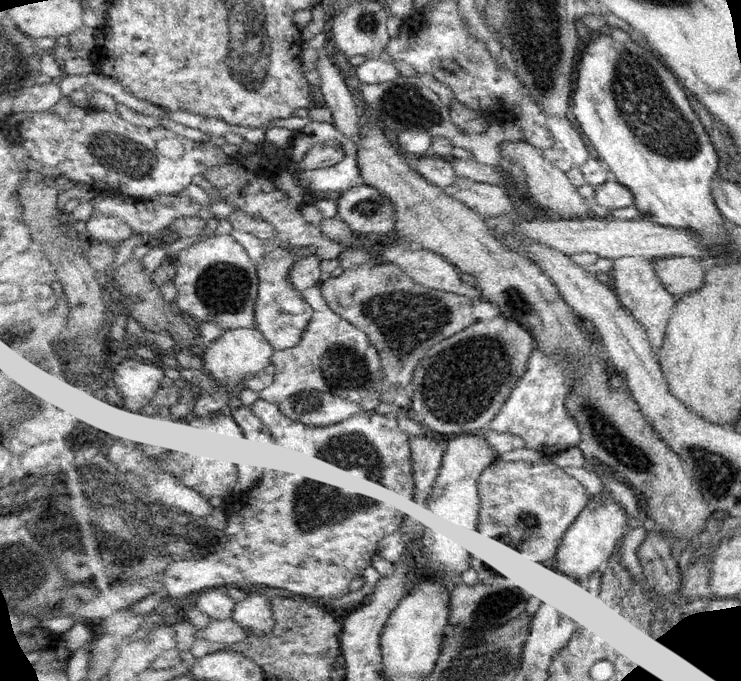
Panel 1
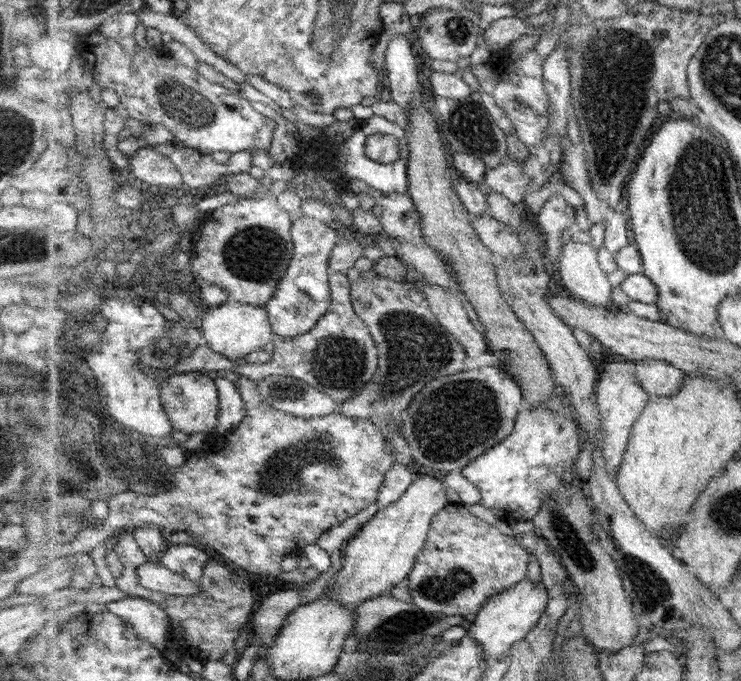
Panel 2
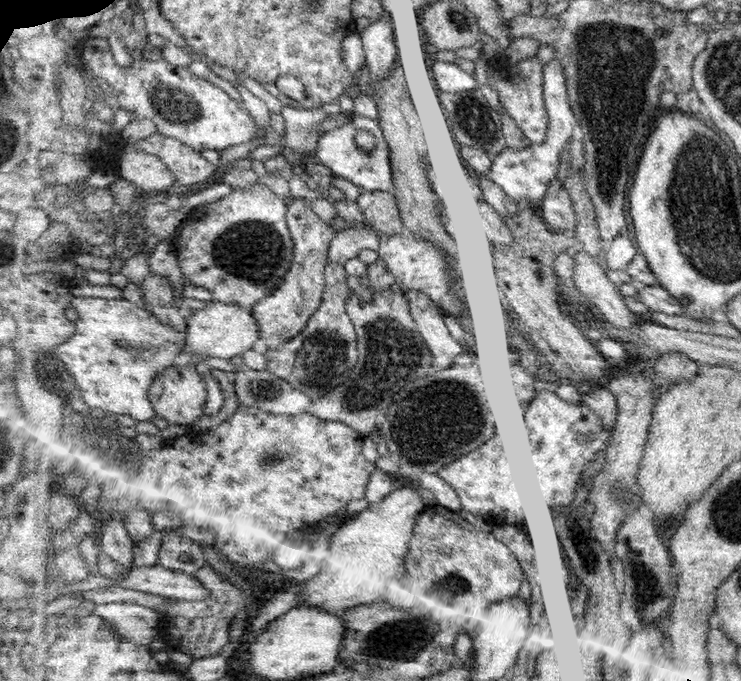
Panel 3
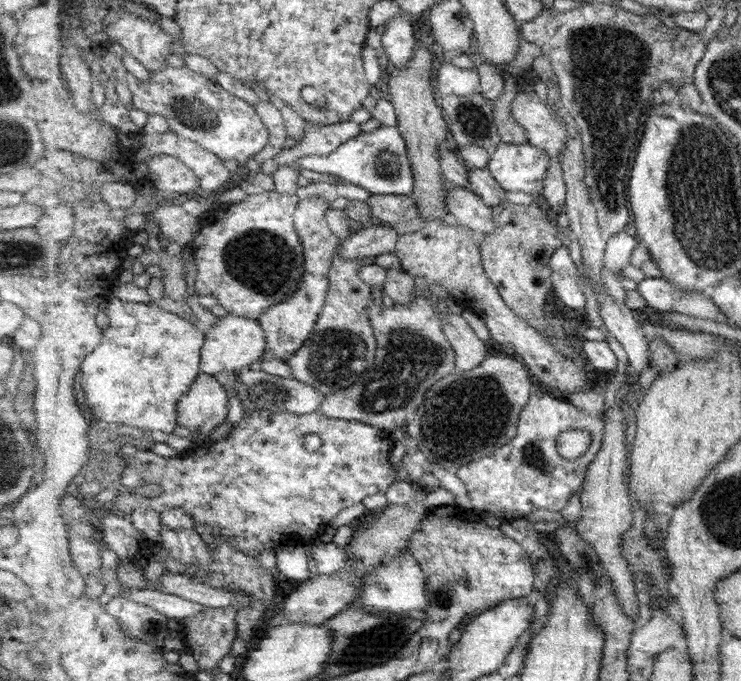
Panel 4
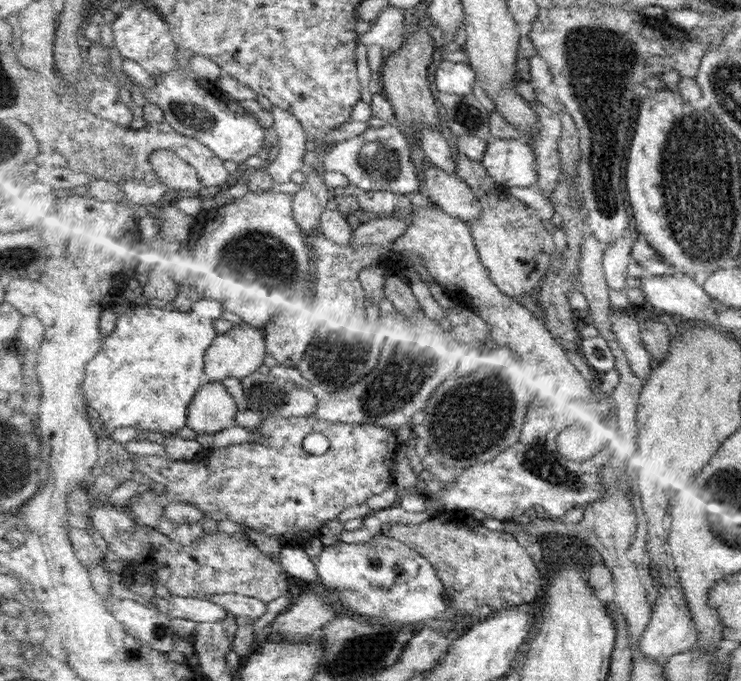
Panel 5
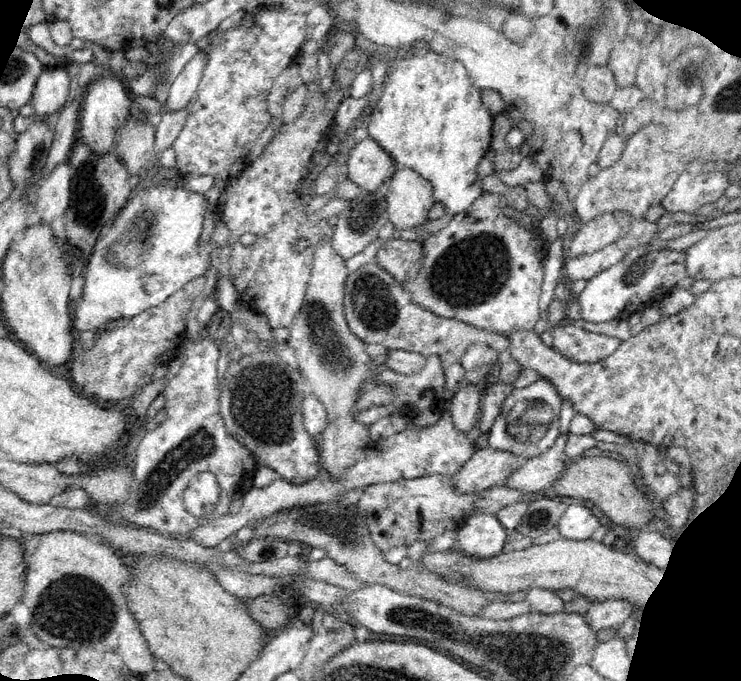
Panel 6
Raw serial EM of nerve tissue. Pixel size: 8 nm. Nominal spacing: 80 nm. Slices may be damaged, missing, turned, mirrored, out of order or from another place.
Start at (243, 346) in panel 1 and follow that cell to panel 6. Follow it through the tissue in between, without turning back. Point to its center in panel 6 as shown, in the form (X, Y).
(409, 203)

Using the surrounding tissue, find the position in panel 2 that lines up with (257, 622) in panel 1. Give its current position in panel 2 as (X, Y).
(182, 576)

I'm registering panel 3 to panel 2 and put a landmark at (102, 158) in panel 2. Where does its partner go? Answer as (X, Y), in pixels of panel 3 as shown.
(83, 160)

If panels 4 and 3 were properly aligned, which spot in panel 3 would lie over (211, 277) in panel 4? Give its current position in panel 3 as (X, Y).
(198, 273)

